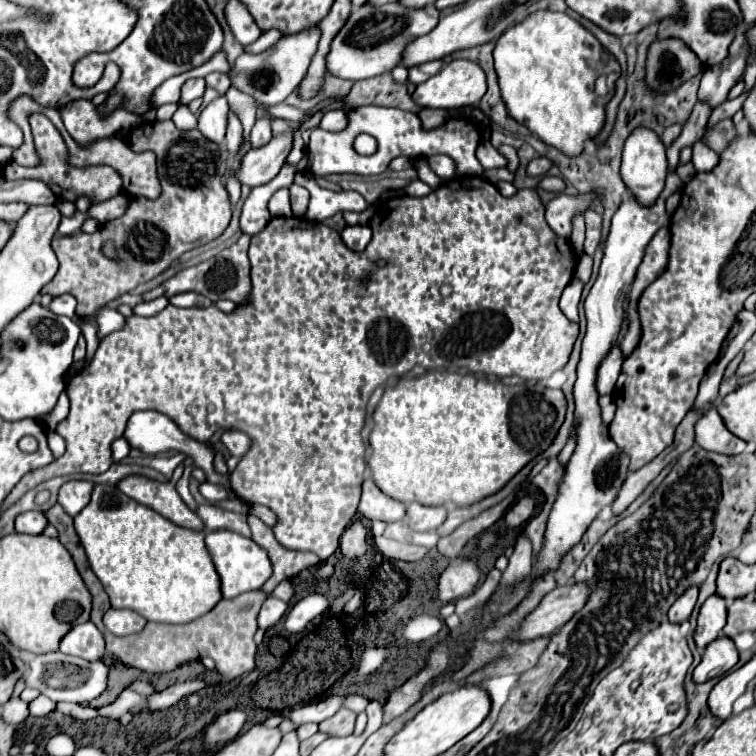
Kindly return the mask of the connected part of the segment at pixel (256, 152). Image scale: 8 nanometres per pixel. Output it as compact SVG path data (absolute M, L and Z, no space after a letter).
M288 131L274 135L266 145L258 149L250 149L242 161L240 171L236 173L240 183L256 187L272 181L284 167L292 143L294 143L294 131Z

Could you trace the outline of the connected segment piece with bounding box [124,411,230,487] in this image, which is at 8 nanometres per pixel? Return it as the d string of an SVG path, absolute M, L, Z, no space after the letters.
M136 411L136 413L132 413L132 417L130 417L130 435L124 435L124 439L128 441L128 445L132 449L138 449L138 451L142 451L146 455L158 455L158 453L166 453L166 451L186 453L186 455L190 455L194 459L196 467L204 469L210 483L222 483L222 485L230 487L228 485L228 475L218 475L214 471L214 465L212 465L214 453L212 453L212 449L208 445L204 445L204 443L194 441L186 433L182 433L180 427L160 411Z

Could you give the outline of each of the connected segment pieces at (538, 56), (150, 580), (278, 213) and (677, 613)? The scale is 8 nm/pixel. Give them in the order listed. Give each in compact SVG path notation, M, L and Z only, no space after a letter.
M534 11L498 37L492 55L510 115L544 143L572 157L582 153L584 141L604 127L604 107L610 97L598 97L594 83L604 69L618 69L618 63L576 19L556 11Z
M96 485L90 503L74 517L74 529L86 551L90 569L100 579L112 607L126 607L156 623L190 623L220 601L220 579L208 557L202 531L174 525L146 505L136 503L114 485Z
M278 189L270 199L270 213L272 217L292 216L290 193L288 189Z
M692 585L692 587L688 587L688 589L676 599L674 605L670 607L670 611L668 611L670 621L682 623L684 619L688 619L690 613L692 613L692 609L694 609L694 605L696 605L696 599L698 599L698 587Z

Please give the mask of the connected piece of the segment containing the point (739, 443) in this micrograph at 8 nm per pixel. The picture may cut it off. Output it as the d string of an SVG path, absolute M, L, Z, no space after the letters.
M710 409L706 415L702 415L696 421L694 435L696 435L696 445L700 445L706 451L738 455L746 449L746 443L726 429L726 425L722 423L720 415L714 409Z

